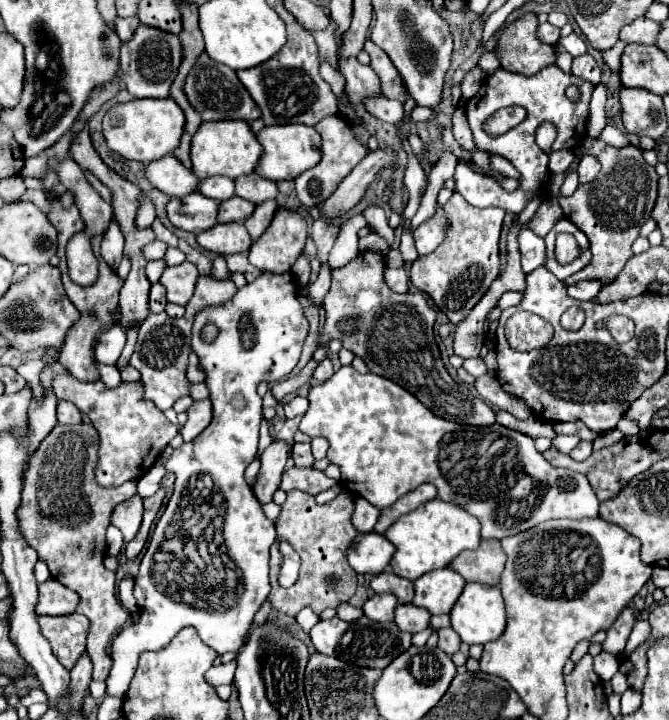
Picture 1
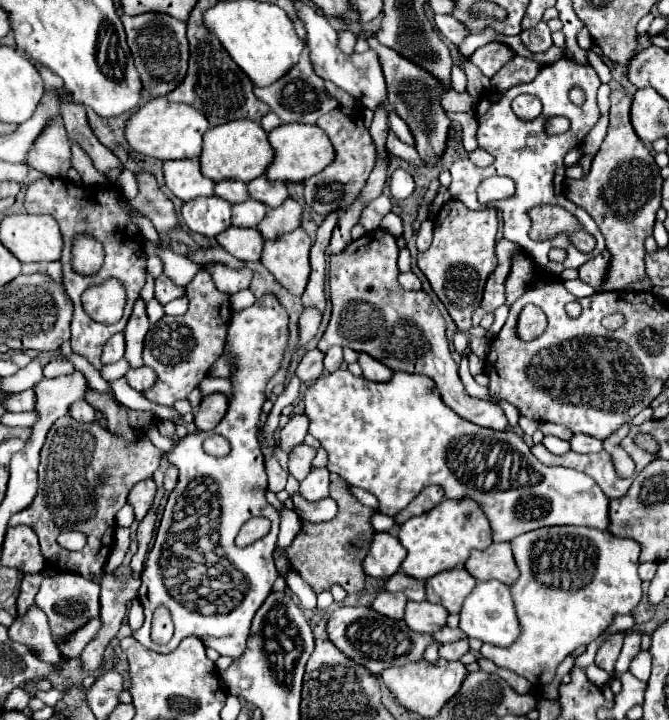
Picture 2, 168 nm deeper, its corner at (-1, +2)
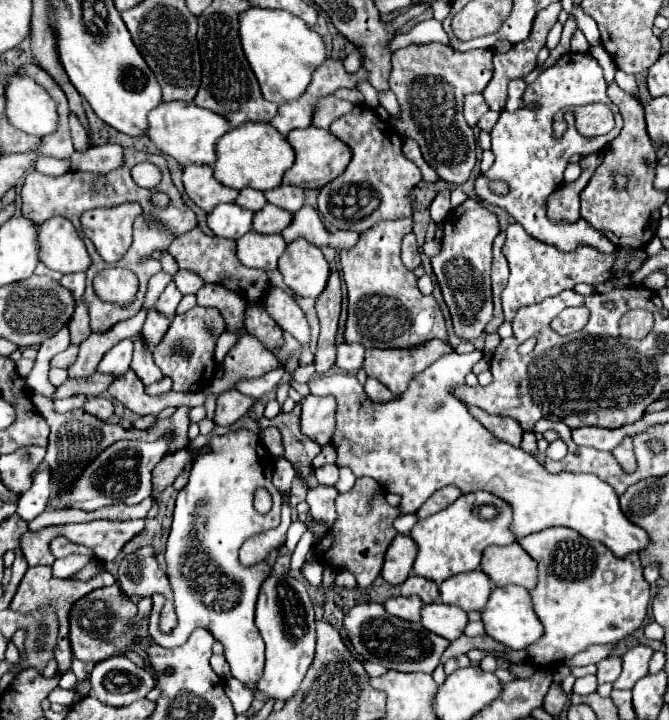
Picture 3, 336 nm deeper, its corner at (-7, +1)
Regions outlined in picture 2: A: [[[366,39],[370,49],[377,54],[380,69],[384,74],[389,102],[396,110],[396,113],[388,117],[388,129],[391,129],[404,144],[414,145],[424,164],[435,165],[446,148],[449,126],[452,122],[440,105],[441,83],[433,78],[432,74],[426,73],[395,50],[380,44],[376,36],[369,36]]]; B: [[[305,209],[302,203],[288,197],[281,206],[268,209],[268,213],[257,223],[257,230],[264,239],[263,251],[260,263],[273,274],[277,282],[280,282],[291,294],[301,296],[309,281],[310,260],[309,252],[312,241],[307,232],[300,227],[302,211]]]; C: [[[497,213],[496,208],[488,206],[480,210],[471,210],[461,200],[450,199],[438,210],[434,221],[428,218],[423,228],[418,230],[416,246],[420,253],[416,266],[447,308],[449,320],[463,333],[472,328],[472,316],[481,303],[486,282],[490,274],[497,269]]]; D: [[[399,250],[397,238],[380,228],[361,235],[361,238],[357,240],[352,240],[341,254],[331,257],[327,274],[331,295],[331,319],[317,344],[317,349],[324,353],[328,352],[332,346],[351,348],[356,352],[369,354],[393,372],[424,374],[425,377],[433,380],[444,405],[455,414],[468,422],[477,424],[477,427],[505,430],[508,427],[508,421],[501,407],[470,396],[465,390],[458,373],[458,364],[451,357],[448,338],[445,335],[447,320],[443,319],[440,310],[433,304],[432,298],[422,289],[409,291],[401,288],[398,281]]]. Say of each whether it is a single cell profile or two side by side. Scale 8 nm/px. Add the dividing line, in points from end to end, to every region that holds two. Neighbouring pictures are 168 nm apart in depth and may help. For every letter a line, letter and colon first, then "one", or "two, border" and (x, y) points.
A: two, border (397, 113), (410, 130), (414, 144)
B: two, border (299, 227), (281, 233), (272, 239), (264, 239)
C: two, border (434, 221), (431, 243), (420, 253)
D: one

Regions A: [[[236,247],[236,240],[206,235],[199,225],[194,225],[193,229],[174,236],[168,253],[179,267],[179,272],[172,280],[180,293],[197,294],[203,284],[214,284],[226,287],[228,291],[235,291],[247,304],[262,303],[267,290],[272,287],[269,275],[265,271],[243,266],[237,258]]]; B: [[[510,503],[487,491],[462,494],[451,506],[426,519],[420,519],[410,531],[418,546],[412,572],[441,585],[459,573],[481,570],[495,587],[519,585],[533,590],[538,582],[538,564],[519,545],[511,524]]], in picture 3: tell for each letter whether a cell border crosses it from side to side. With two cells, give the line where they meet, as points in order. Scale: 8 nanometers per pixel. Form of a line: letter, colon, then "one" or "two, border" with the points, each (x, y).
A: two, border (179, 270), (185, 269), (193, 272), (204, 283)
B: two, border (518, 542), (506, 545), (491, 544), (488, 546), (482, 552), (479, 563), (480, 569)

